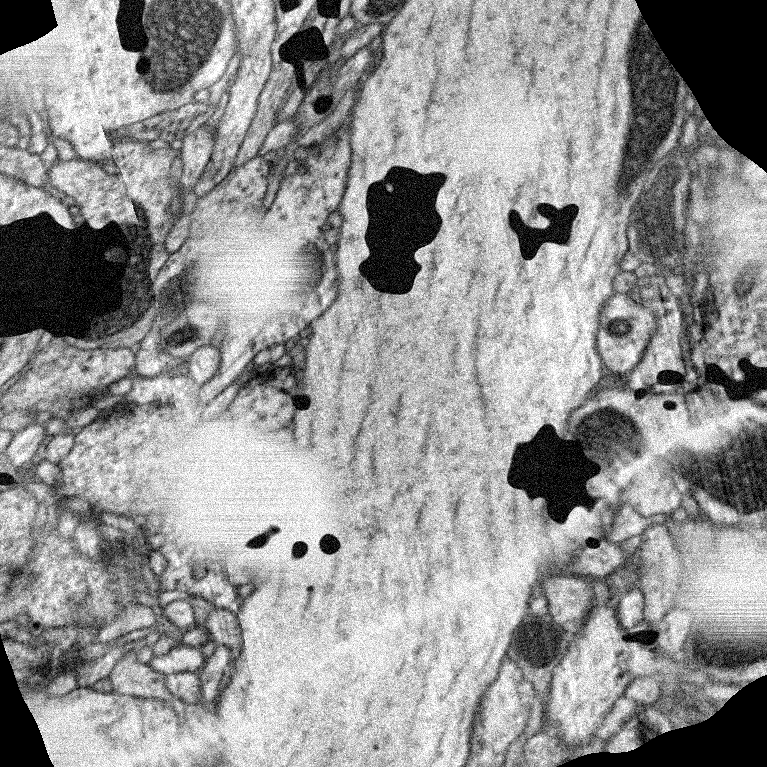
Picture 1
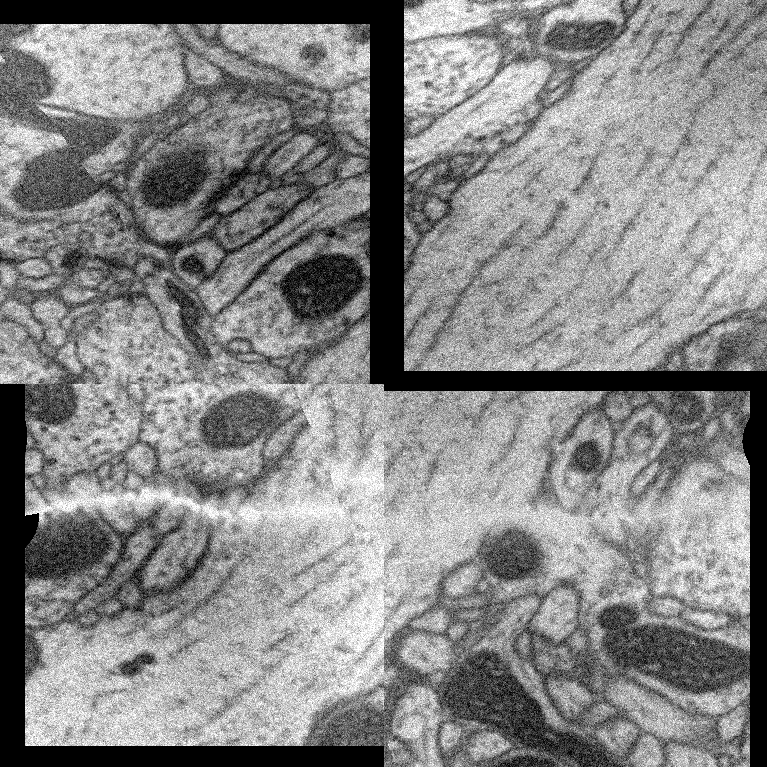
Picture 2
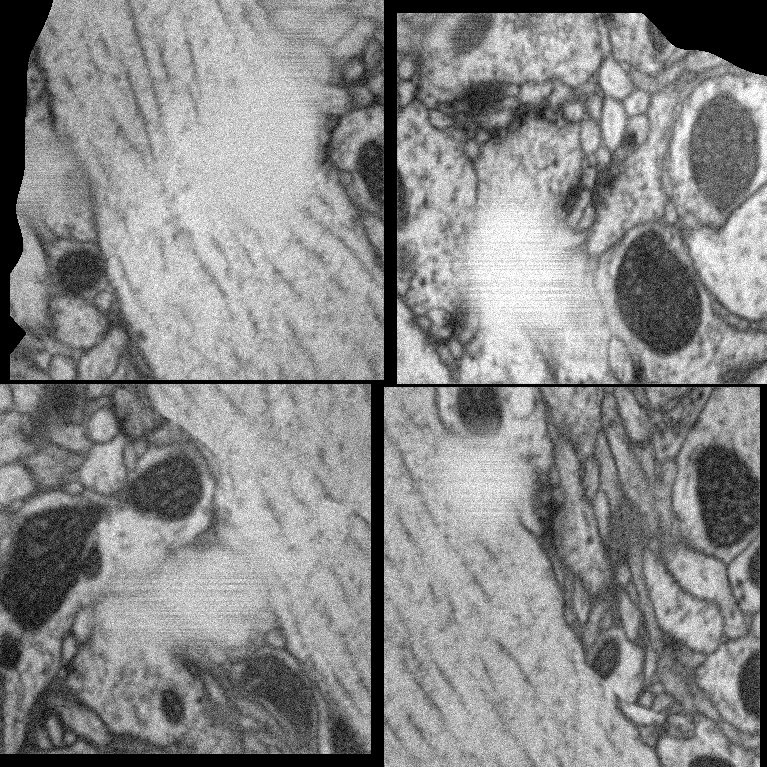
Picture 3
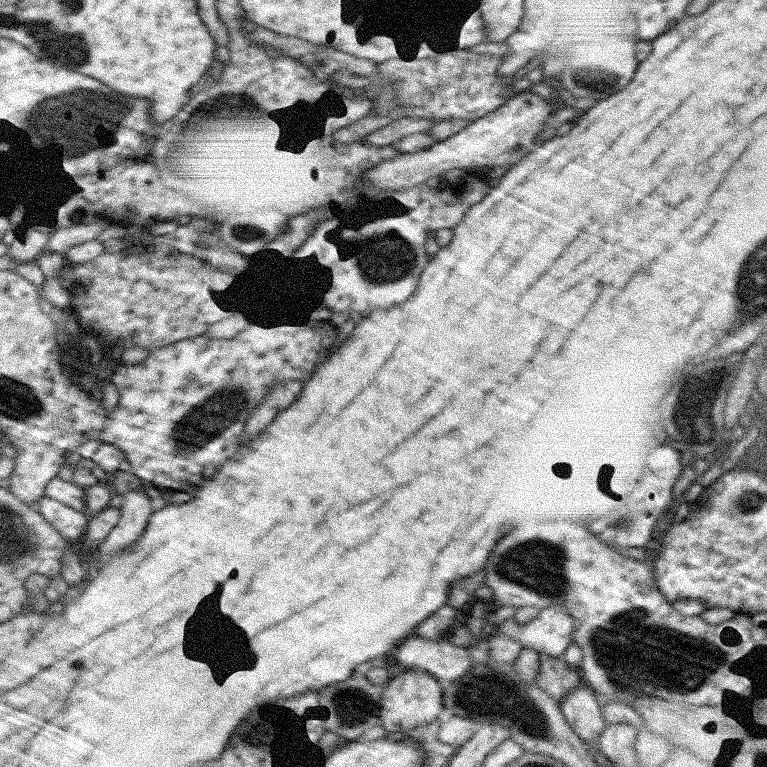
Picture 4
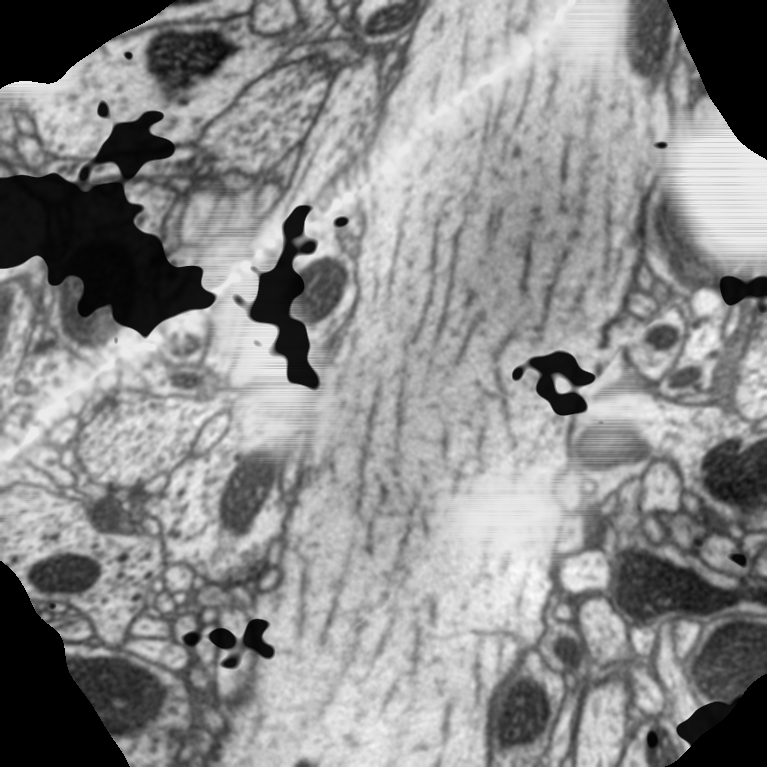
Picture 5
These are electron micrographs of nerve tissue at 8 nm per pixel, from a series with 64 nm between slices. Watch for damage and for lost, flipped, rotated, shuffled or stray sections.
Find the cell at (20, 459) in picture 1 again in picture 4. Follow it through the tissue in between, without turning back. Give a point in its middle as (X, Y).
(64, 240)

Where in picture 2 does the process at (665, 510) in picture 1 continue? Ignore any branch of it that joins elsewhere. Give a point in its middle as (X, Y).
(557, 616)

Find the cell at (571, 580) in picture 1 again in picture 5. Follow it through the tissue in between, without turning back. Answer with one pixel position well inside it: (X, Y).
(604, 635)

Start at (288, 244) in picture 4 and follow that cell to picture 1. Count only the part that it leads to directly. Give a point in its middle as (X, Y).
(204, 363)

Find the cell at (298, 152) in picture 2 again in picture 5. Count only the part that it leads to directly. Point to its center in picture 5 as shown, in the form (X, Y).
(201, 202)

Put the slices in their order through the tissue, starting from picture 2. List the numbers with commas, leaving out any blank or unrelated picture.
2, 5, 4, 3, 1

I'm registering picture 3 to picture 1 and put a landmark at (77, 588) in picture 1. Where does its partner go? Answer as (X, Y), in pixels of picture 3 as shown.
(477, 44)

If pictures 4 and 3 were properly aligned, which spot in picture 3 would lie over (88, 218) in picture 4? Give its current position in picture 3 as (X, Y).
(625, 150)

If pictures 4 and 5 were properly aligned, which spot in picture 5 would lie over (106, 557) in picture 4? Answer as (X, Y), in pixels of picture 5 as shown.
(226, 682)

